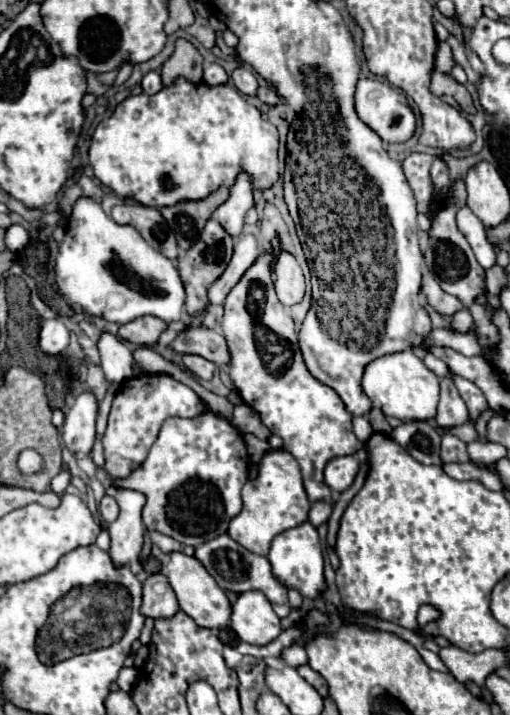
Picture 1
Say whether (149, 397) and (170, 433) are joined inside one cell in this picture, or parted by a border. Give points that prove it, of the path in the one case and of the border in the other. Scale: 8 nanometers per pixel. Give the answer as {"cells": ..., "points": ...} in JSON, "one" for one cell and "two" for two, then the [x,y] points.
{"cells":"two","points":[[132,472],[146,460],[154,441],[158,438],[164,421],[168,417],[176,416],[191,419],[208,409]]}

